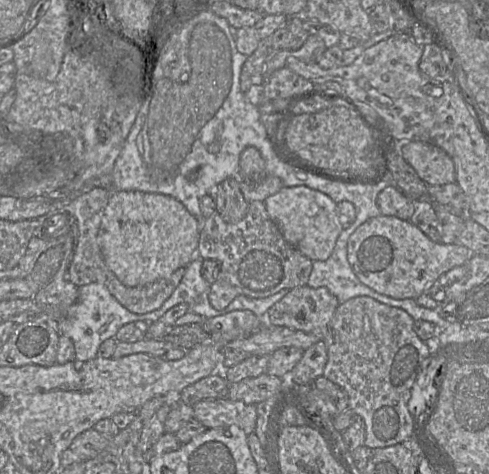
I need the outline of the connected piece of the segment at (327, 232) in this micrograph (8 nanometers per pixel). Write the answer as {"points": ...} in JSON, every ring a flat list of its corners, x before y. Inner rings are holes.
{"points":[[283,186,276,194,266,198,264,204,270,219,277,225,288,244,312,261,325,261,331,256,343,228,337,215,337,203,330,197,306,186]]}

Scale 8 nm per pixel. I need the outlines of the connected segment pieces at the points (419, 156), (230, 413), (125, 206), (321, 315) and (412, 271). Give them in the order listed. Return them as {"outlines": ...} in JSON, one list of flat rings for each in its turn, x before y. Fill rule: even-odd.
{"outlines":[[[419,140,400,144,404,160,427,185,440,186,456,181,454,163,441,148]],[[206,399,194,404,194,420,206,428,236,425,247,435,255,432,257,422,256,404,246,404,241,400]],[[115,191,110,194,104,210,97,243,108,269,125,286,137,287,169,277,177,269,186,267,198,248,199,238,197,220,177,199,159,193]],[[304,285,290,289,280,301,269,308,267,314,273,326,288,327,313,334,323,333,324,340,327,326,333,318,338,305,337,298,327,288,311,288]],[[384,215,360,225,349,237,347,252,353,272,364,285,398,300,417,299,443,273,466,264,473,255,459,243,435,243,409,221]]]}

